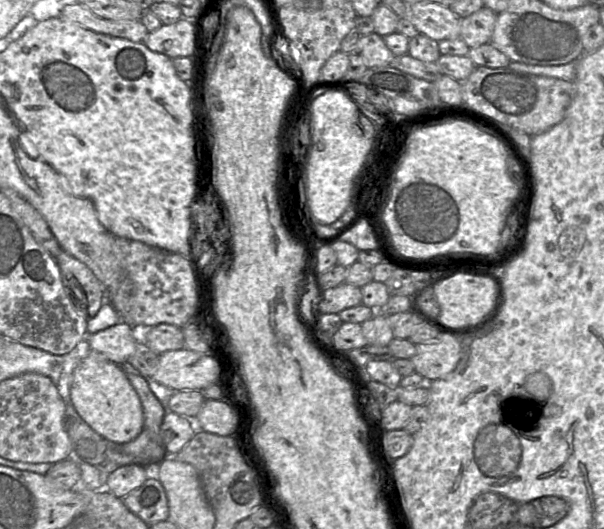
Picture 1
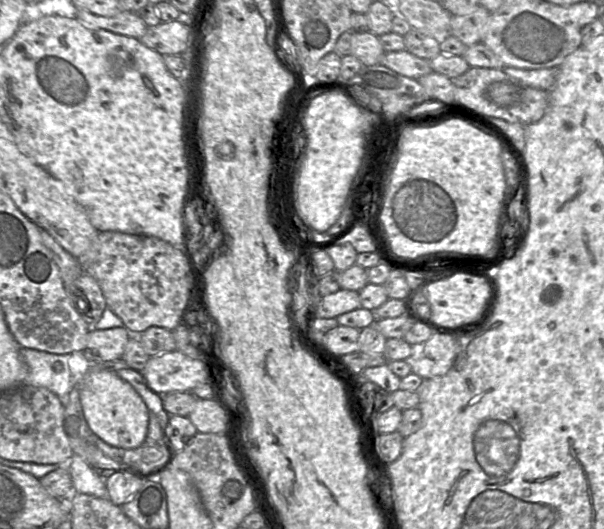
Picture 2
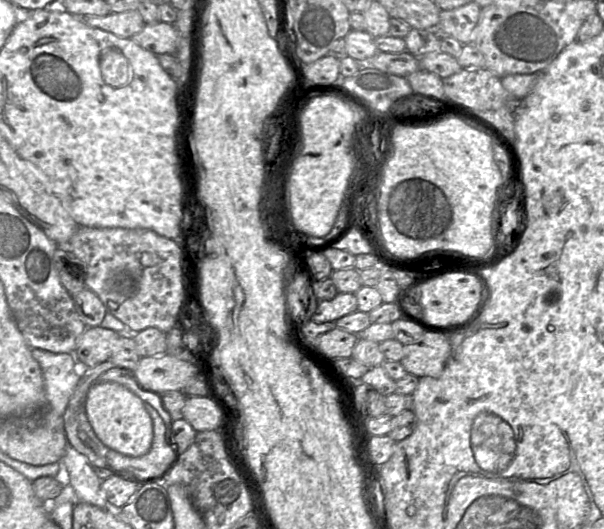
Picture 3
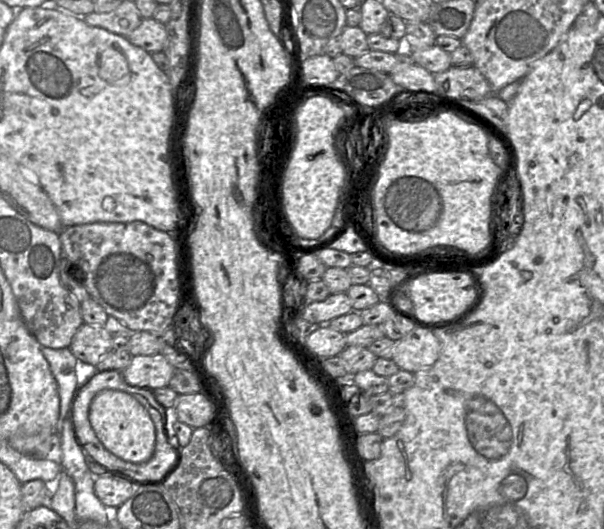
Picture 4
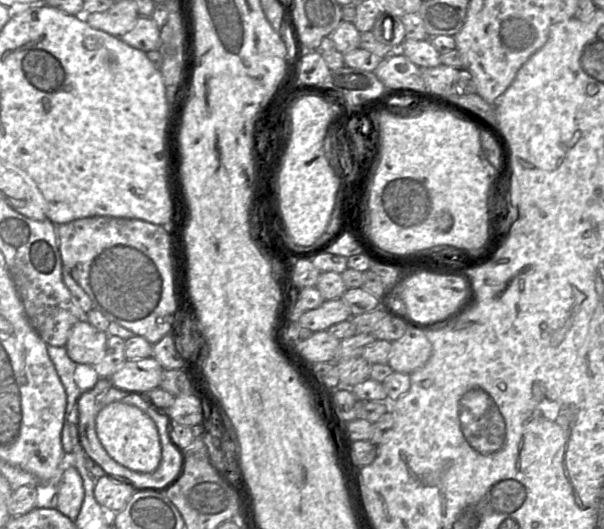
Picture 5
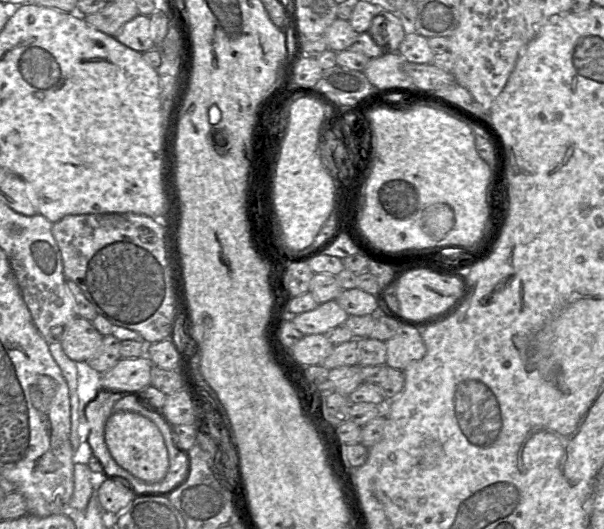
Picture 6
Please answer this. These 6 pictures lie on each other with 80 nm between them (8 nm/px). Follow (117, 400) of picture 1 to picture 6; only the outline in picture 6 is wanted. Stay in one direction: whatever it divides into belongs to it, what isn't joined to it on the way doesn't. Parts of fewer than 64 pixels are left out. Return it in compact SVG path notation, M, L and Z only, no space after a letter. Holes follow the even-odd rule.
M112 413L104 428L104 439L113 459L134 477L146 482L161 481L168 472L169 456L158 427L138 413Z

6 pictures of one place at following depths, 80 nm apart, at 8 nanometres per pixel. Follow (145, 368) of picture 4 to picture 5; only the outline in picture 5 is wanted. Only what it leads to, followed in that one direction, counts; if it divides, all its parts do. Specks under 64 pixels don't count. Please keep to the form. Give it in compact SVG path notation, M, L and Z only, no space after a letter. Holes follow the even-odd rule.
M150 356L126 360L109 378L117 388L149 392L160 386L162 371L159 362Z

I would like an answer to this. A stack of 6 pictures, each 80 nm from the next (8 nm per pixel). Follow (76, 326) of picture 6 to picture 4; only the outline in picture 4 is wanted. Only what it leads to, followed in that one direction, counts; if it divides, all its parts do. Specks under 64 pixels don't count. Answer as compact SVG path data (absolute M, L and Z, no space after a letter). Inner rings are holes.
M83 323L69 346L80 361L96 366L111 345L113 334L104 326Z

